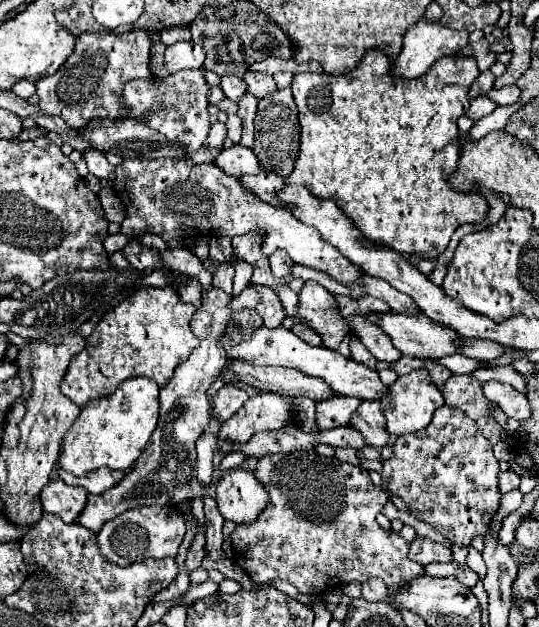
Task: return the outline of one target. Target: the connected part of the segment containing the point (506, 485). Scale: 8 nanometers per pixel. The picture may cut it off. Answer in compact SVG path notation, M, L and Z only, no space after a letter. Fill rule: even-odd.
M507 470L507 472L499 472L499 492L505 494L513 488L519 486L519 476L513 472L513 470Z

